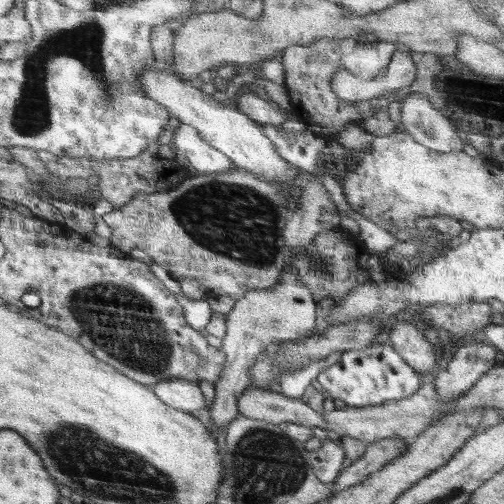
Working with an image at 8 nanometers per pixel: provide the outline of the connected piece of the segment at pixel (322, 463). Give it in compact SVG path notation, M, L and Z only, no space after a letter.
M327 439L320 443L317 450L310 452L304 457L308 460L311 468L314 470L316 479L322 483L331 484L334 480L336 480L336 478L338 478L338 476L341 475L343 470L342 464L345 458L344 446L341 444L341 439L338 444L334 443L334 441L331 441L330 439Z

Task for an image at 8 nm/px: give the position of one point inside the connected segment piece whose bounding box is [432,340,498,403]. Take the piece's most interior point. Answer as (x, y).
(471, 361)

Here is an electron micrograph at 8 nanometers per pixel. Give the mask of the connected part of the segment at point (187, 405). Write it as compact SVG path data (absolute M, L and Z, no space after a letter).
M170 379L149 385L157 397L172 408L186 412L200 410L206 406L204 394L200 391L198 382L186 379Z

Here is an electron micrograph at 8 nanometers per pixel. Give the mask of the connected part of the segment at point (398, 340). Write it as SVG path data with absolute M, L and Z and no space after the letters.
M398 319L392 324L389 342L393 348L418 372L428 372L436 364L436 354L432 343L426 342L422 327Z

